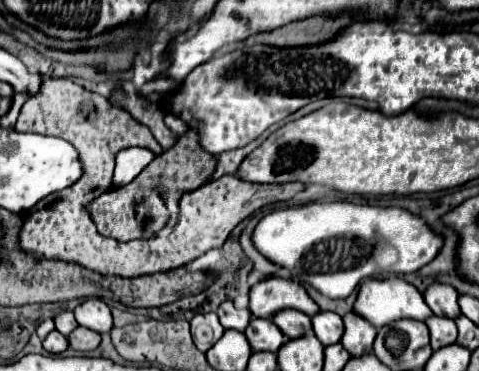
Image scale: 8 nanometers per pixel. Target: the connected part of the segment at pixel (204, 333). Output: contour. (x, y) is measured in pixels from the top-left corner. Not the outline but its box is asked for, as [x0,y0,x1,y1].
[191,313,223,351]

